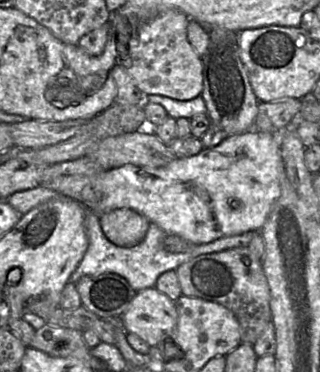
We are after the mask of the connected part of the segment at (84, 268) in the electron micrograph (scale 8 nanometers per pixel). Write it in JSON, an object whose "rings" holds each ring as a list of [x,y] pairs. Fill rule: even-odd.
{"rings":[[[87,211],[84,226],[88,237],[88,248],[70,280],[75,284],[83,276],[115,273],[126,279],[136,292],[154,287],[161,274],[176,270],[182,263],[192,258],[237,247],[248,247],[255,233],[248,231],[235,236],[222,237],[207,244],[197,245],[189,252],[172,253],[163,247],[163,239],[167,233],[154,223],[149,224],[145,238],[137,245],[130,247],[121,247],[111,243],[104,235],[99,223],[99,215],[95,212]]]}

